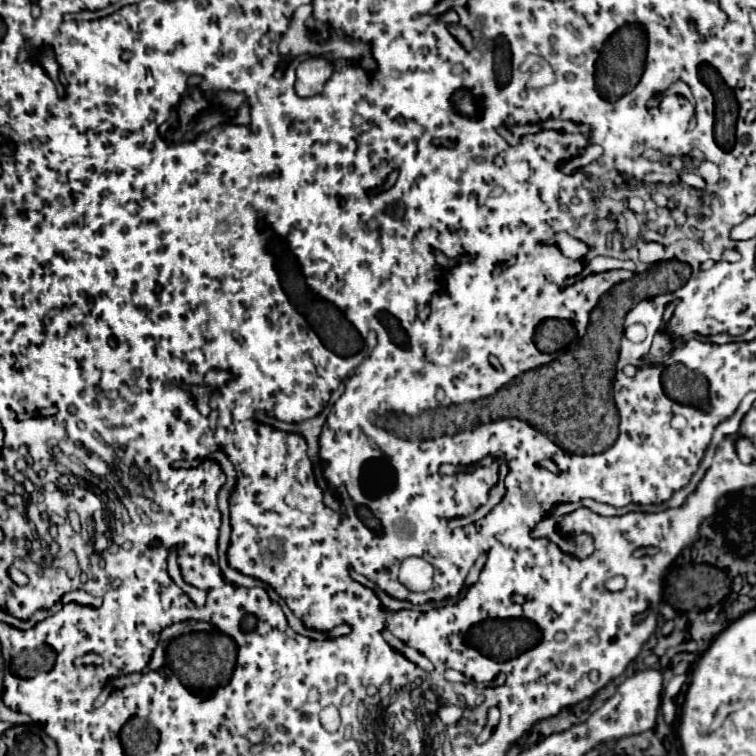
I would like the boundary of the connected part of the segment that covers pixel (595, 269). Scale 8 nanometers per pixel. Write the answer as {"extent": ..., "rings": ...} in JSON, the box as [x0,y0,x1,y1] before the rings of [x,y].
{"extent":[584,255,636,273],"rings":[[[598,255],[594,259],[590,259],[584,267],[584,273],[604,273],[604,271],[610,271],[610,269],[628,269],[628,271],[634,271],[636,265],[632,261],[620,261],[620,259],[614,259],[614,257],[606,257],[606,255]]]}

